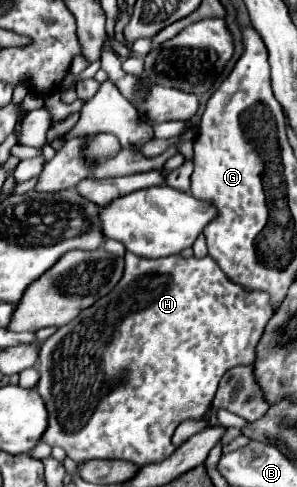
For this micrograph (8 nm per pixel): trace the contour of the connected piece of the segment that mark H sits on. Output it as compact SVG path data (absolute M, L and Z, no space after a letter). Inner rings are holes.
M126 252L124 274L122 274L122 280L114 286L114 290L110 294L102 296L90 308L82 310L70 324L58 328L56 334L52 334L46 342L42 342L40 382L38 382L36 390L42 396L46 410L48 410L48 428L40 440L50 446L64 448L64 452L76 464L80 464L84 460L92 460L92 458L110 458L110 460L127 460L136 466L144 466L148 462L160 462L160 460L168 458L174 452L170 438L172 438L176 426L180 426L186 420L204 420L206 412L212 408L216 386L218 386L222 374L238 364L254 366L258 338L262 338L262 330L270 318L272 318L272 308L268 304L268 294L246 292L242 286L230 282L226 278L226 274L220 270L220 266L210 256L182 258L176 254L176 256L158 258L158 260L148 260L148 258L136 258L134 254ZM88 402L96 402L94 408L90 408L90 412L88 412Z

